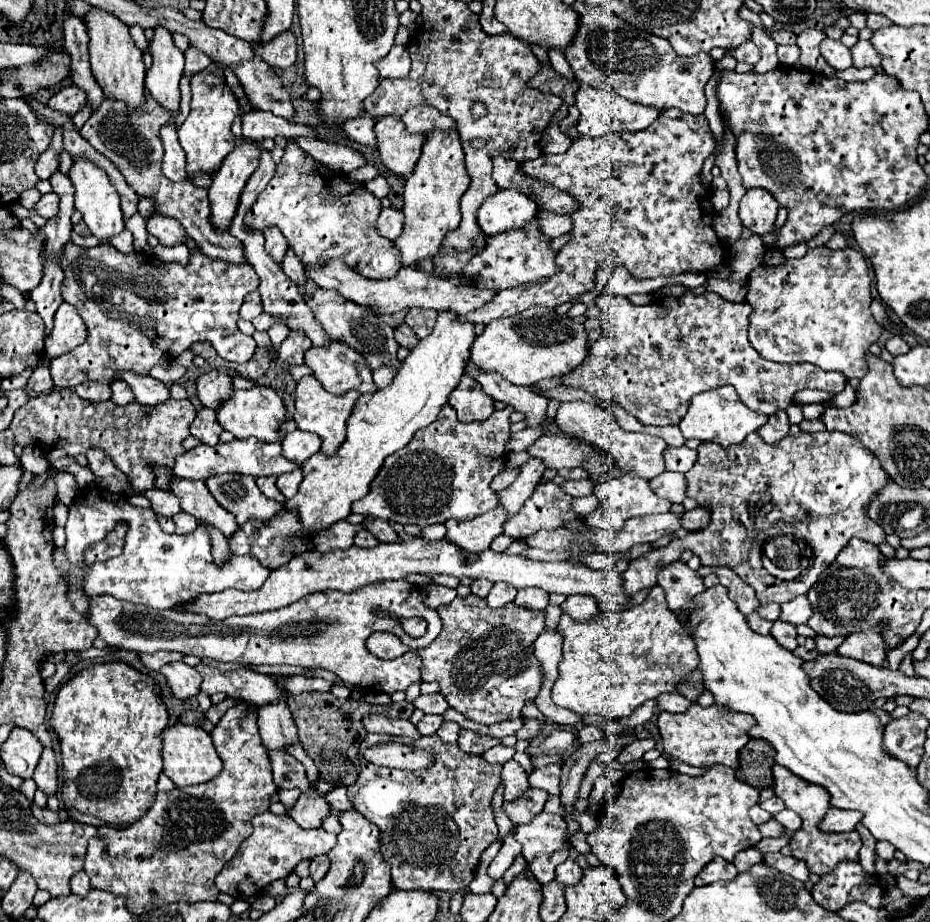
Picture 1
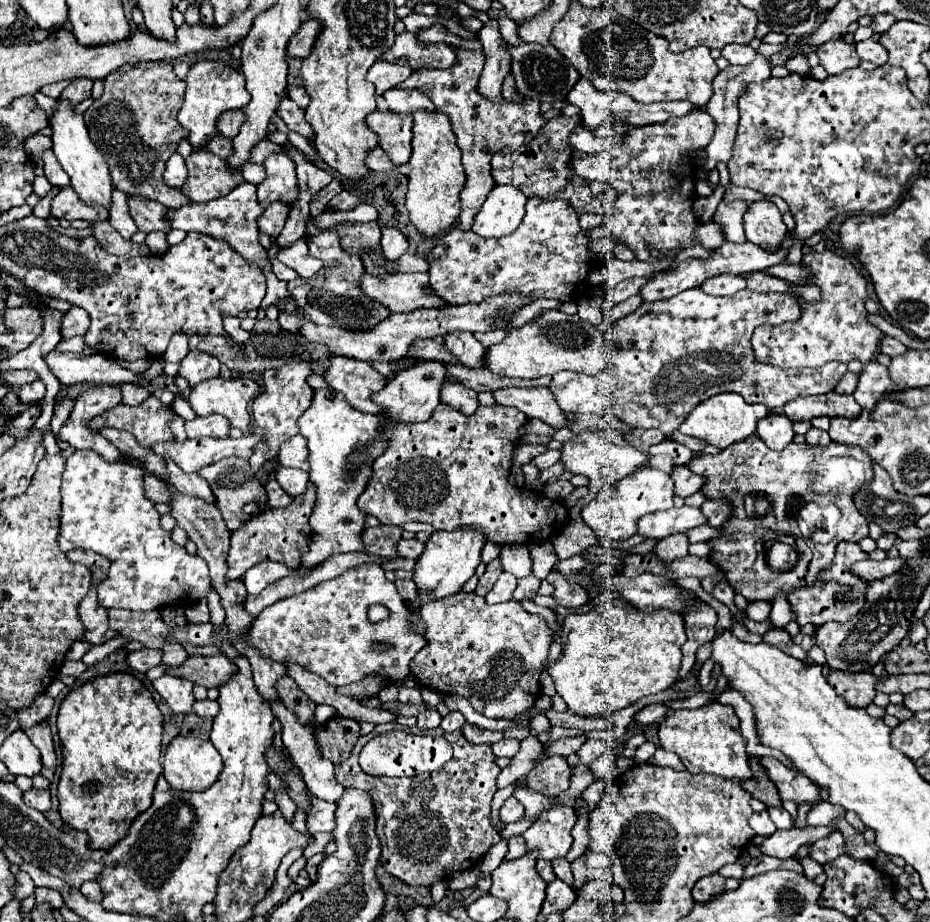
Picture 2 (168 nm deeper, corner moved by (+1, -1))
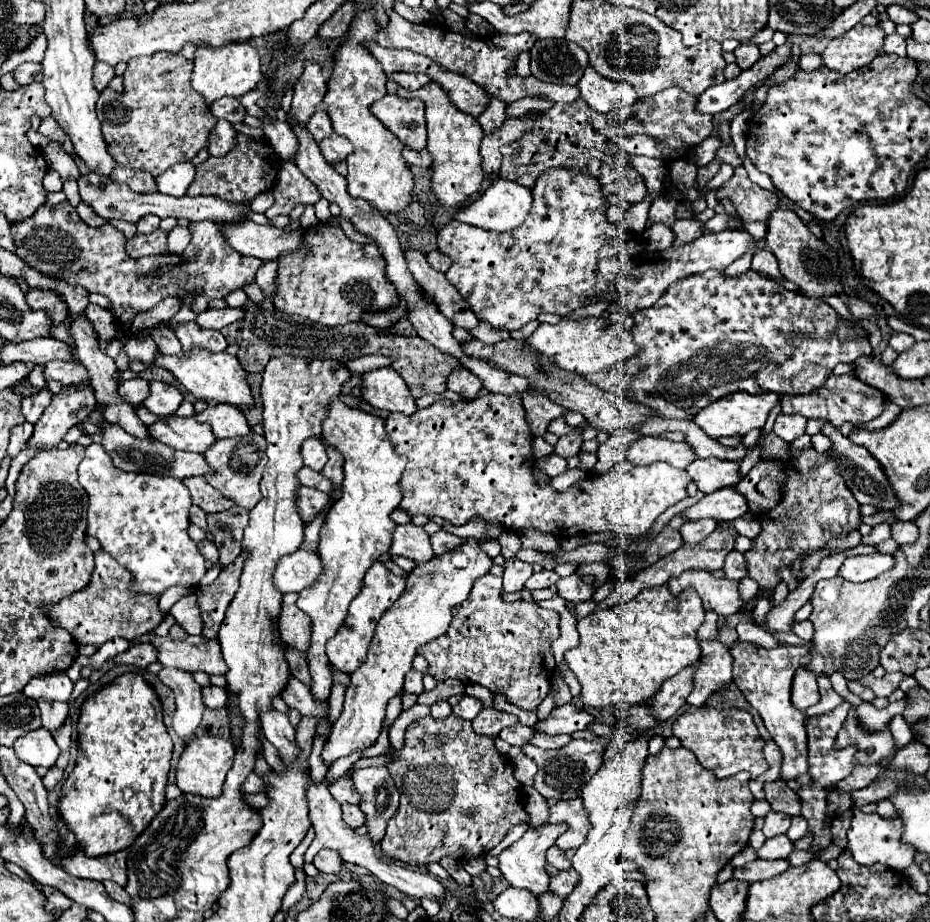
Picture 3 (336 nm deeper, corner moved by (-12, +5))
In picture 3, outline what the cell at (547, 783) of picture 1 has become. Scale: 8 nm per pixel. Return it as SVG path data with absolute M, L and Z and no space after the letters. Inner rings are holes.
M606 738L596 740L572 740L568 746L558 750L540 750L532 744L522 746L522 752L530 756L538 764L538 774L534 776L534 788L544 796L552 800L570 800L580 796L582 786L598 772L602 764L602 748L606 748Z

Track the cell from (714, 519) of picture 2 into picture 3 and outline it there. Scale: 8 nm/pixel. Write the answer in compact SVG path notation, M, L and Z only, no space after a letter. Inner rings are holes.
M762 460L748 472L748 476L740 480L736 492L746 498L750 514L762 514L778 502L780 484L782 484L782 466Z

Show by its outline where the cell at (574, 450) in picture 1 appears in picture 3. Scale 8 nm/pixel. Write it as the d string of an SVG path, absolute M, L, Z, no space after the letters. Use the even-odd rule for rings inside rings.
M642 436L628 448L628 462L634 466L646 466L656 460L668 462L674 468L686 468L694 458L694 452L684 444L662 440L656 436Z

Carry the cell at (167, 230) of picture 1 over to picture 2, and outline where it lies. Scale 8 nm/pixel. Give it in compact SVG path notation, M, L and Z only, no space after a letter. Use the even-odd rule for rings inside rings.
M129 196L129 210L139 230L143 232L155 232L155 230L169 232L171 230L165 220L167 208L163 204L157 204L155 200L145 200L145 196Z

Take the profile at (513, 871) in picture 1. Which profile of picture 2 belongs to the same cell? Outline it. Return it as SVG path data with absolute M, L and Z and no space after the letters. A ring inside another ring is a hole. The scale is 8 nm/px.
M513 836L513 838L509 838L509 852L507 852L505 860L515 860L515 858L523 856L525 852L527 852L527 846L525 846L523 836Z

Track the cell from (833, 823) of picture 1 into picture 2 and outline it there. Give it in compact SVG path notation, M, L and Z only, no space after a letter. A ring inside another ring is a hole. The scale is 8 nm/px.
M807 826L803 830L799 828L791 828L791 830L777 830L773 836L769 836L765 842L757 844L759 852L765 856L773 856L779 860L787 860L793 858L797 848L807 844L807 842L817 842L825 836L829 836L833 832L833 828L825 828L825 826Z

